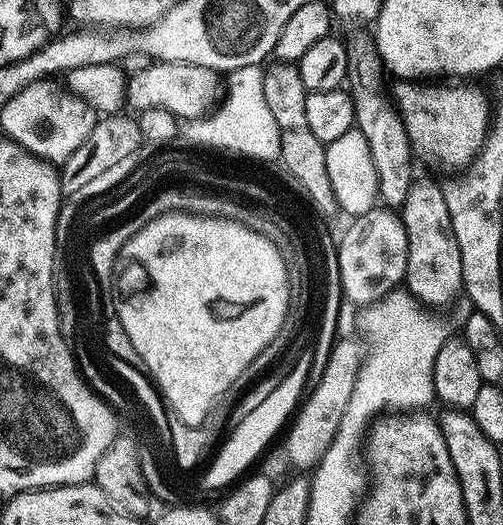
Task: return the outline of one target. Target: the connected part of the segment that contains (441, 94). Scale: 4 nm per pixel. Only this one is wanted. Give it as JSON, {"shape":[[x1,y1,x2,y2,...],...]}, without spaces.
{"shape":[[411,80,402,86,396,109,402,124,409,122,406,134,413,134,410,144,417,142,416,150,425,154,424,165,441,174,453,174,449,176,468,171,473,165,473,150,481,146,481,134,485,134,485,98,473,90,421,90]]}

